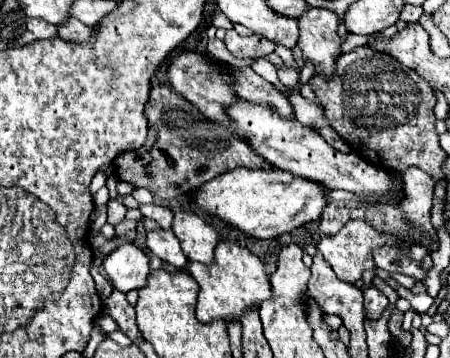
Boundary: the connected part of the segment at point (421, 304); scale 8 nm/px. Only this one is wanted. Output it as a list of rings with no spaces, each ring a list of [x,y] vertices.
[[[389,277],[385,282],[397,291],[400,297],[407,299],[411,306],[421,314],[422,325],[427,328],[433,323],[432,318],[428,315],[428,309],[433,304],[434,299],[427,293],[413,294],[410,290],[403,287],[395,279]]]

